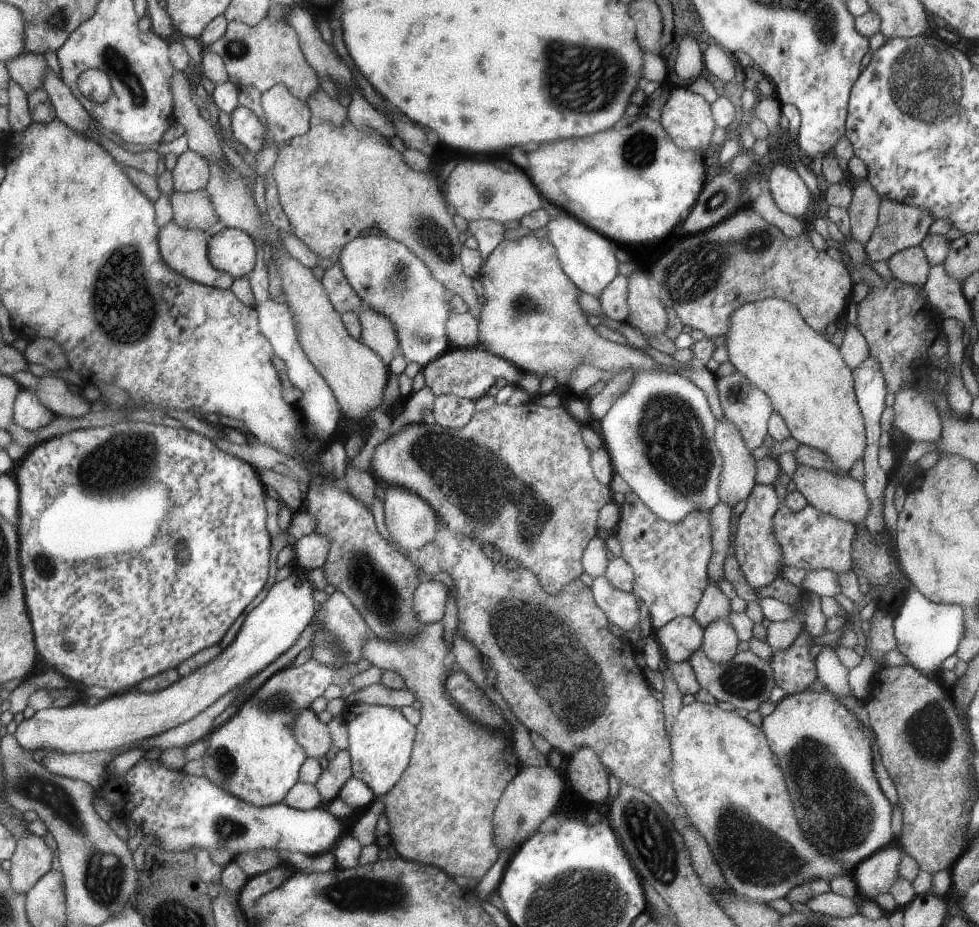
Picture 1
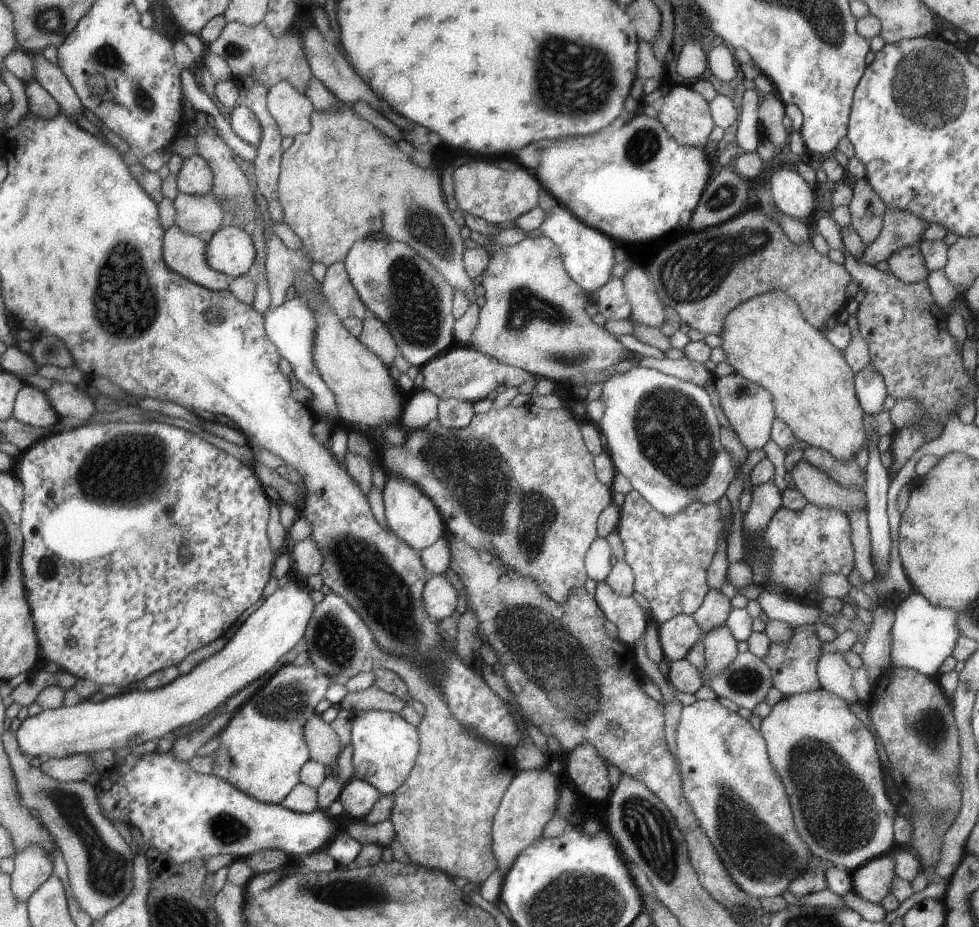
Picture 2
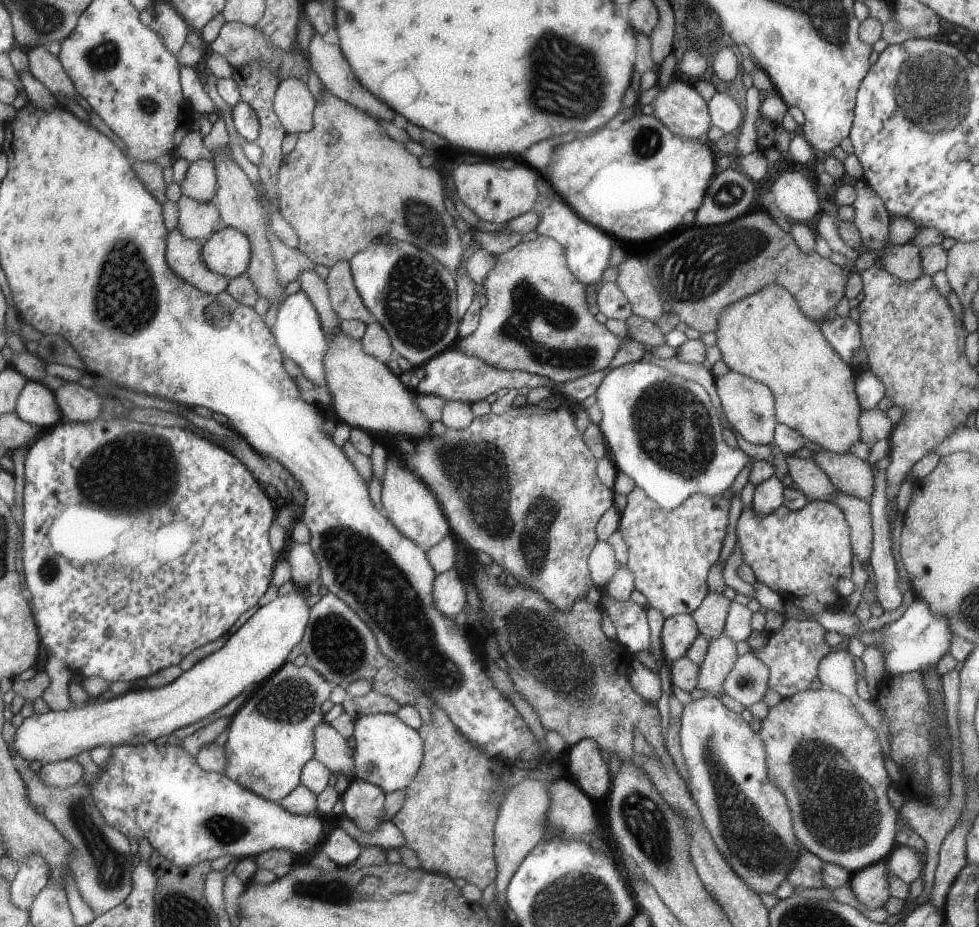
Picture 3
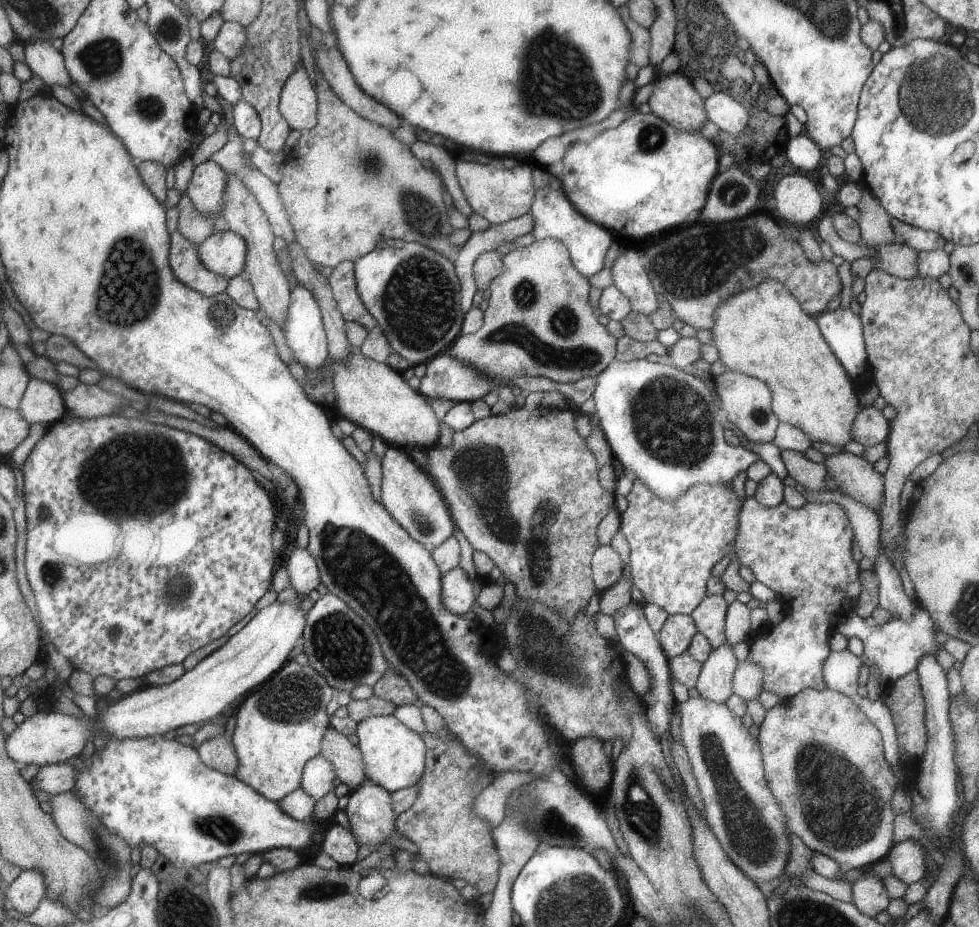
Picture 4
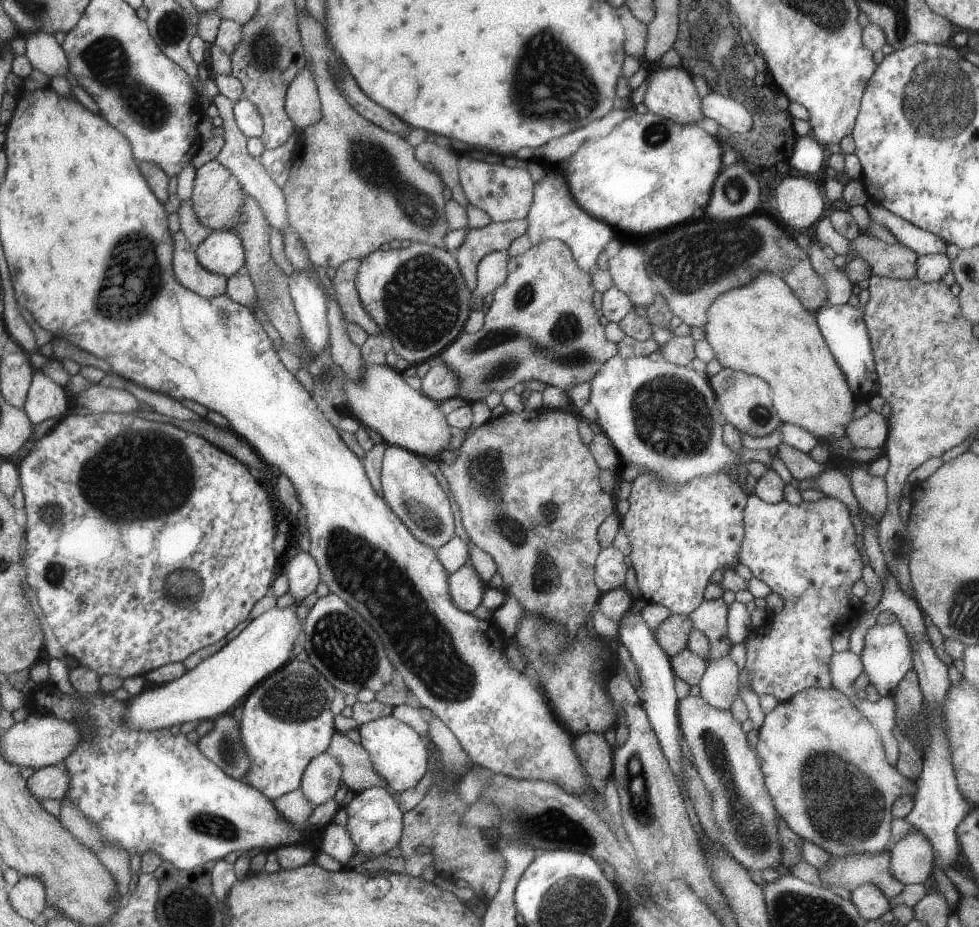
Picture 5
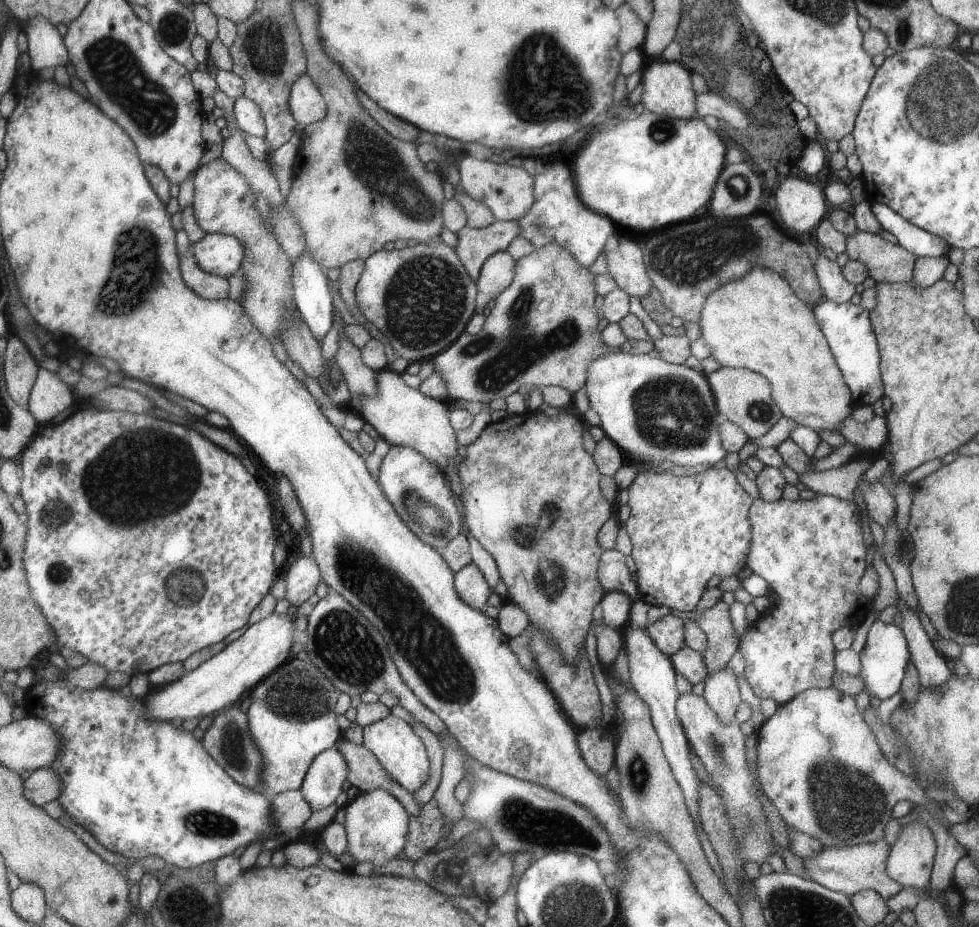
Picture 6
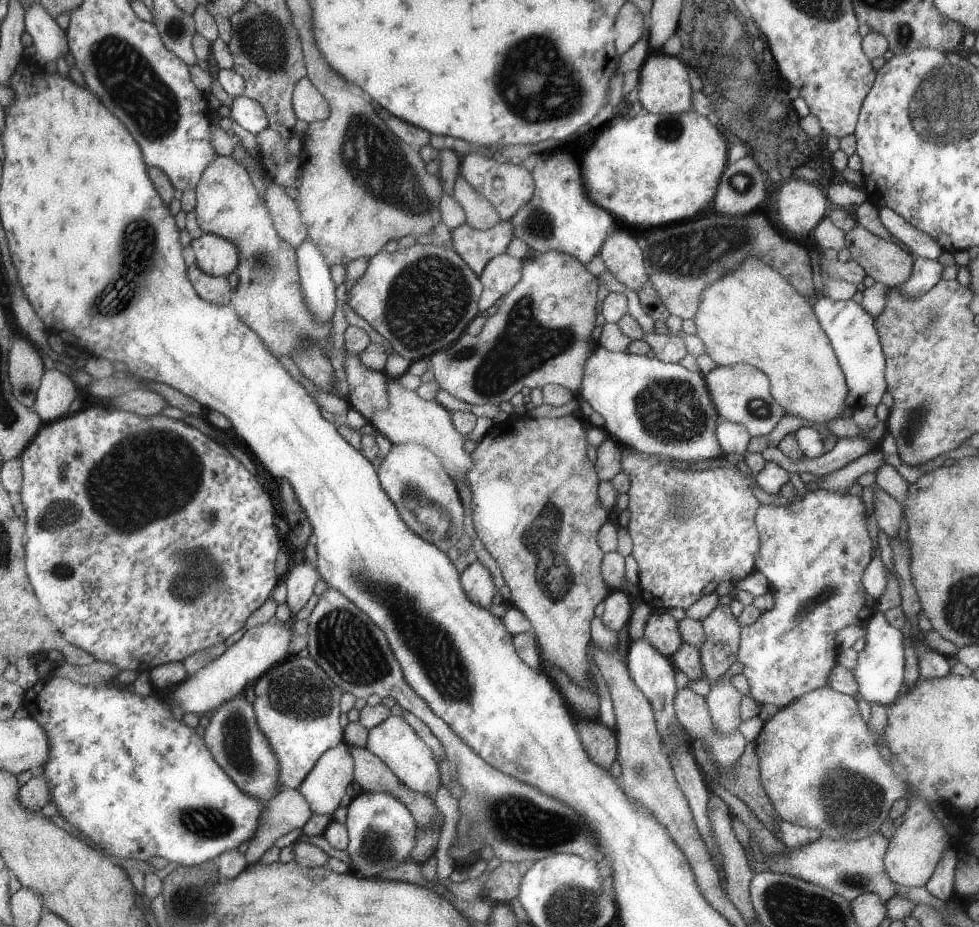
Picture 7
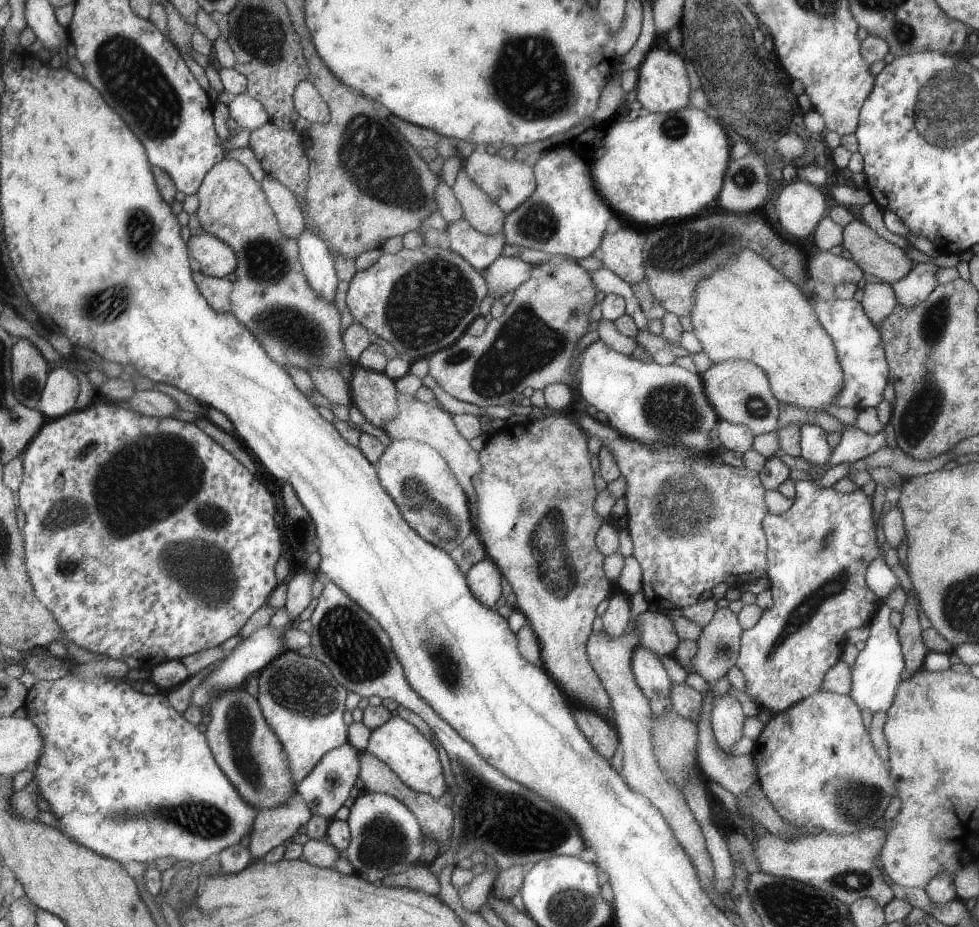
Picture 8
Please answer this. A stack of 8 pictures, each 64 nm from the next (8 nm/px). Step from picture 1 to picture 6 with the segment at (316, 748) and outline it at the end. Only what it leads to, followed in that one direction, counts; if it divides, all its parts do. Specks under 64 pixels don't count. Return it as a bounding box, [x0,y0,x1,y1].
[336,738,423,818]

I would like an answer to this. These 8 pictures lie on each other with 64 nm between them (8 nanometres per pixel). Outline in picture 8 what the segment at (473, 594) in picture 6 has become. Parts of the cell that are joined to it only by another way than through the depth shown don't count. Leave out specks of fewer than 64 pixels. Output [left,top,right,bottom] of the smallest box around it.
[465,556,502,608]

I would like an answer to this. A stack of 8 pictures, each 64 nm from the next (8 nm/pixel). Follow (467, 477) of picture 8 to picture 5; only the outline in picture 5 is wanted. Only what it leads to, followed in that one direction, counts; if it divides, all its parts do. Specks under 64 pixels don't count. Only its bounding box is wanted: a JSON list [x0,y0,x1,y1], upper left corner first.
[344,362,450,460]

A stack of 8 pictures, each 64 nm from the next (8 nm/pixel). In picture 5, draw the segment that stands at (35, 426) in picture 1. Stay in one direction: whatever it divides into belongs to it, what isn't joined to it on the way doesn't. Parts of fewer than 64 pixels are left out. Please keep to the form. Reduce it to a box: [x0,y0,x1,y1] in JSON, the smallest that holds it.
[27,369,70,424]

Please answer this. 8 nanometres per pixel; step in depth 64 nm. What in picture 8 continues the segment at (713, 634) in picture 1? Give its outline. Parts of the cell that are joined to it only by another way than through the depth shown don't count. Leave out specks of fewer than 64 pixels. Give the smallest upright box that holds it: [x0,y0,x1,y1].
[711,690,745,753]

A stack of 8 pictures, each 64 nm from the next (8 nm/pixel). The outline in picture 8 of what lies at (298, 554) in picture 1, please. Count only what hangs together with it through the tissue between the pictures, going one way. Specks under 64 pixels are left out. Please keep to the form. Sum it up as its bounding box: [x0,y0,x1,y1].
[285,571,319,623]

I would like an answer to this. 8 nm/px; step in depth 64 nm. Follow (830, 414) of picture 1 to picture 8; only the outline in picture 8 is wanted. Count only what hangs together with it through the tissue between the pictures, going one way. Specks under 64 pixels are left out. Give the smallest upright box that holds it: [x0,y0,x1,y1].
[690,249,845,411]

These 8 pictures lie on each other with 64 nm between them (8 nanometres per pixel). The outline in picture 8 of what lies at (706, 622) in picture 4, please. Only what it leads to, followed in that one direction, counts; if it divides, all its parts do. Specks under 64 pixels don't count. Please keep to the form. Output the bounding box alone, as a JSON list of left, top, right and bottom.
[691,607,743,685]

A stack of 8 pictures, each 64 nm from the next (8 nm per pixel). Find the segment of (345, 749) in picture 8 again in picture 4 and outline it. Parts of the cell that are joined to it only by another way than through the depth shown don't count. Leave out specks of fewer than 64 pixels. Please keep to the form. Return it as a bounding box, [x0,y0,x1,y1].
[302,755,335,802]

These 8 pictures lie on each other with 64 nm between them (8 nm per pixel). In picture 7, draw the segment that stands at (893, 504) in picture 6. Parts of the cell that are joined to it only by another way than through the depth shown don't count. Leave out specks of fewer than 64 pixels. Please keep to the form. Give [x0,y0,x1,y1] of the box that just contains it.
[873,486,903,540]

